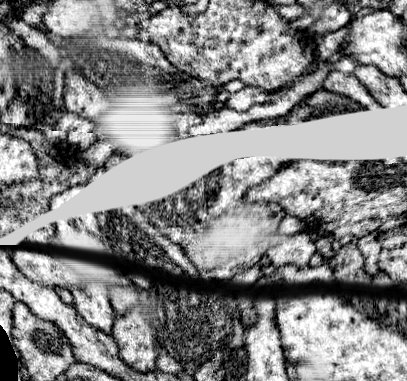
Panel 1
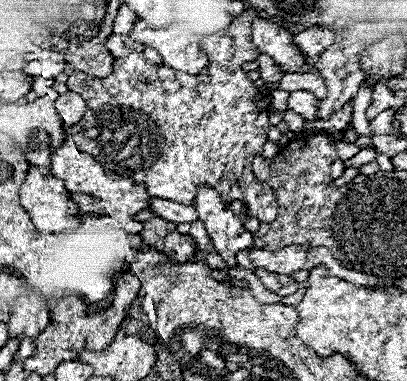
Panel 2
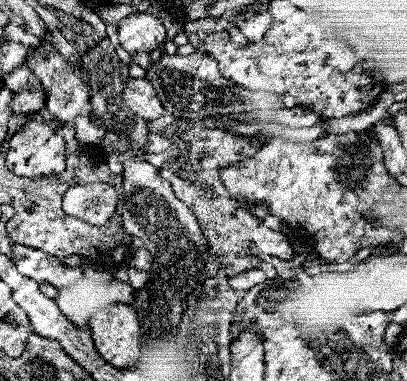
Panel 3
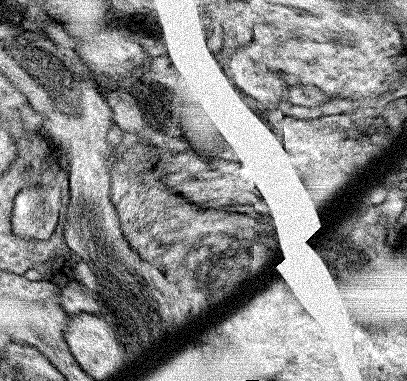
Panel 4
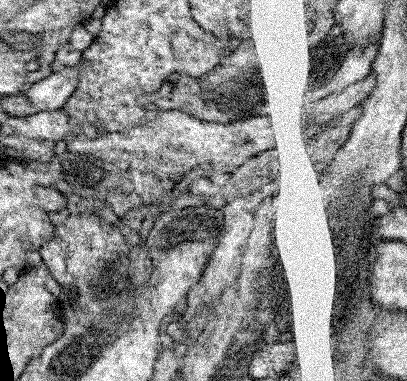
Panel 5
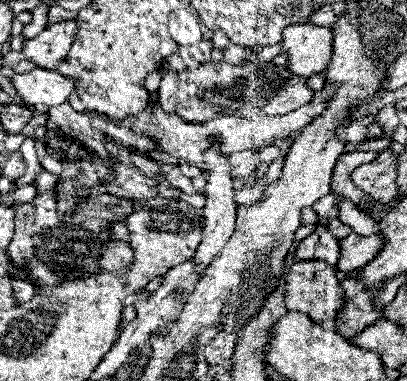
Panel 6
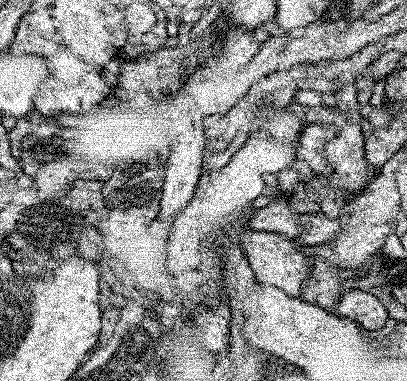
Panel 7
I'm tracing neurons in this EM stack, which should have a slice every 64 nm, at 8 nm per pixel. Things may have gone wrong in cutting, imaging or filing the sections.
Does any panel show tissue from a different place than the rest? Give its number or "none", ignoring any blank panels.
2

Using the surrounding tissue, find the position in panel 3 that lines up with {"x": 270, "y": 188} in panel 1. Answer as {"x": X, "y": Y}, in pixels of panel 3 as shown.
{"x": 257, "y": 176}

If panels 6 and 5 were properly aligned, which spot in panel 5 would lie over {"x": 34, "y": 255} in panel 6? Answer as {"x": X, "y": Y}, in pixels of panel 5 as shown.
{"x": 85, "y": 279}

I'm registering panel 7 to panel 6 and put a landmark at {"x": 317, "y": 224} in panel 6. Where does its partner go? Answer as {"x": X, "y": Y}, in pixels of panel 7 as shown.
{"x": 281, "y": 195}

